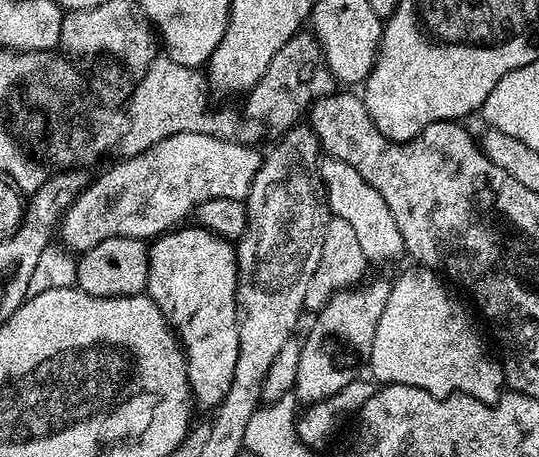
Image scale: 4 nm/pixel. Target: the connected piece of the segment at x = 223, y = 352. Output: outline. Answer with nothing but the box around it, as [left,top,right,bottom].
[147,227,239,407]

